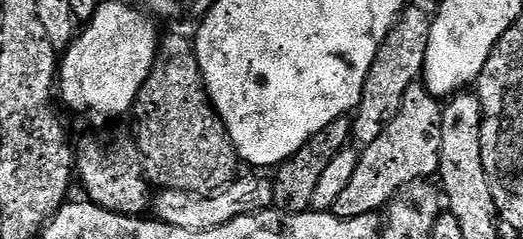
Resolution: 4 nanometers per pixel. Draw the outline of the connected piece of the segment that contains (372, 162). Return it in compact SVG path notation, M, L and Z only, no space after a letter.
M422 83L411 85L409 91L405 91L405 99L401 99L397 119L393 119L393 123L381 131L380 137L360 152L357 171L353 171L353 179L349 179L335 204L335 216L353 219L366 213L378 214L401 187L434 178L441 163L442 118L440 98L434 97Z

